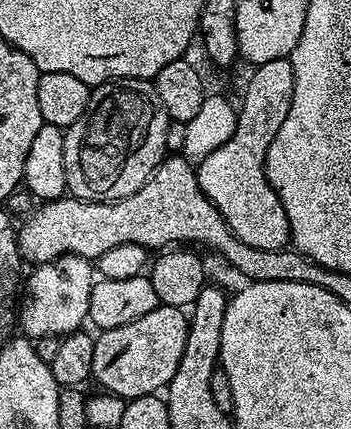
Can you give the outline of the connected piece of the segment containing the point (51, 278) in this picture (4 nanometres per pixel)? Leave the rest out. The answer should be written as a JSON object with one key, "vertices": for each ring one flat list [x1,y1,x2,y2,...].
{"vertices":[[65,254,39,263,31,270,33,272,27,282,25,279,18,306,18,324,23,328,23,335,32,340,58,338,81,329,89,317,87,310,94,283,93,265,82,257]]}

